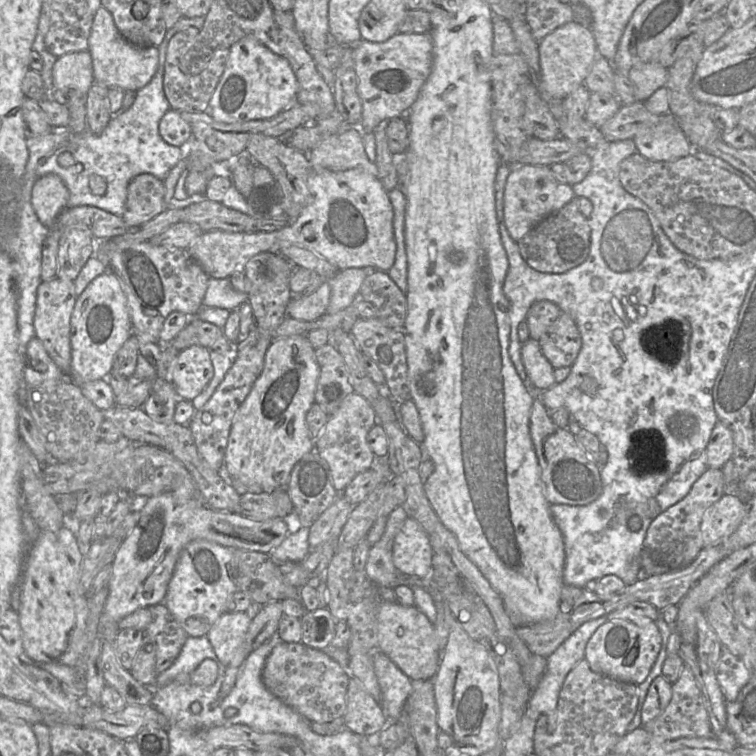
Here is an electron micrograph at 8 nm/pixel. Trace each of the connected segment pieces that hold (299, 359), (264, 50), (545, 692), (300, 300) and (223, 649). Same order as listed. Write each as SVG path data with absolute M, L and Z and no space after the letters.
M306 334L272 340L263 368L231 425L219 475L239 495L285 489L295 464L314 451L306 414L315 403L320 367Z
M245 37L230 47L224 72L210 99L207 112L218 122L237 123L276 116L296 99L299 84L289 61L271 51L255 37Z
M599 617L583 623L574 631L549 657L547 657L546 671L543 674L537 688L532 692L527 708L542 711L540 716L547 717L547 733L552 733L556 728L556 708L559 693L568 673L585 657L585 649L594 632L608 622L607 617Z
M324 282L313 293L294 297L287 307L287 315L299 321L309 322L326 313L331 298L331 285Z
M253 603L245 612L225 613L208 631L206 636L217 659L227 668L240 667L250 654L245 641L246 633L252 622L251 618L259 608L259 605Z

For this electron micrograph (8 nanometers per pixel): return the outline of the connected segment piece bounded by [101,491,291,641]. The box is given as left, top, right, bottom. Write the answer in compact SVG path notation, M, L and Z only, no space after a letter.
M164 492L141 502L139 519L110 564L109 593L101 617L101 641L115 641L118 623L129 614L163 602L182 549L196 539L231 549L268 553L291 533L285 519L254 520L203 506L189 492Z

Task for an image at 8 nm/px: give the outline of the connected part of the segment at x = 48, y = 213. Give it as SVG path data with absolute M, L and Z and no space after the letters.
M55 174L39 178L31 190L30 202L39 221L51 228L65 210L69 192L63 181Z

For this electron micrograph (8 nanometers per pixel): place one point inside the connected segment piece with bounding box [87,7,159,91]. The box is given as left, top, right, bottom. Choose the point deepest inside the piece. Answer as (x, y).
(116, 62)

